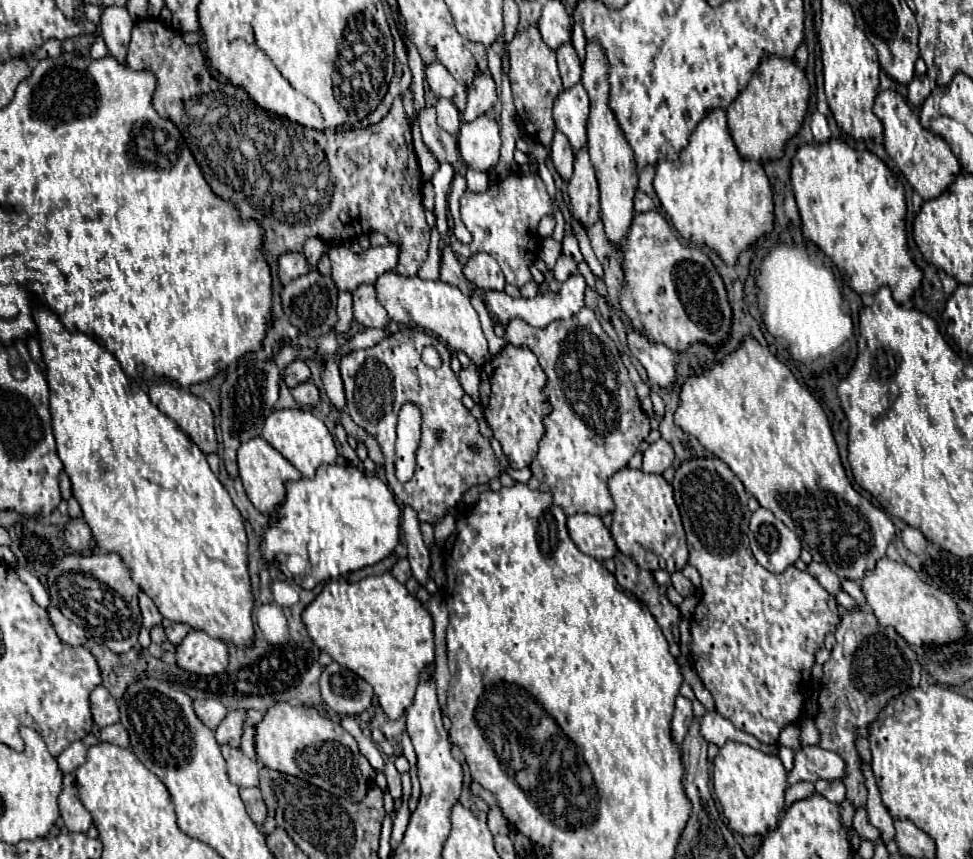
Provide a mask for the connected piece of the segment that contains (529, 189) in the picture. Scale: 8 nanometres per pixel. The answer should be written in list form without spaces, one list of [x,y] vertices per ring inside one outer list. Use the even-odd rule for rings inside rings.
[[[512,173],[504,181],[490,185],[484,193],[472,193],[466,189],[466,193],[460,197],[460,217],[472,235],[472,243],[464,245],[452,237],[450,245],[462,257],[470,257],[480,251],[492,255],[502,267],[506,283],[522,287],[524,283],[532,281],[528,267],[538,251],[538,223],[544,215],[552,215],[552,199],[540,175],[534,173],[524,177],[520,173]]]

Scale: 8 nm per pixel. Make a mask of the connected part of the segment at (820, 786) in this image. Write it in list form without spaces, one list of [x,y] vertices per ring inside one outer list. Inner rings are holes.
[[[818,779],[814,785],[816,785],[816,791],[822,793],[832,803],[842,803],[846,799],[846,787],[842,779],[834,779],[834,781]]]

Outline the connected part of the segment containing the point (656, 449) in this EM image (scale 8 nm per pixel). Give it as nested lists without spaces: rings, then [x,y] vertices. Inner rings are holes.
[[[658,439],[642,453],[642,471],[644,473],[662,473],[674,463],[674,451],[668,441]]]

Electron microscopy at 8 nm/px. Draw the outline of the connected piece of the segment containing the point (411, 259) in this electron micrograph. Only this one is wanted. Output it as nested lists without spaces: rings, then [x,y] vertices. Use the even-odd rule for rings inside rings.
[[[140,19],[132,29],[132,41],[128,47],[128,67],[152,71],[156,77],[156,91],[152,105],[160,117],[170,119],[180,129],[188,143],[196,163],[202,169],[214,195],[234,203],[242,221],[254,219],[264,227],[264,255],[280,257],[290,251],[302,251],[308,237],[320,237],[328,245],[344,243],[372,231],[388,237],[388,243],[400,243],[400,259],[392,269],[398,275],[414,277],[420,265],[426,261],[430,227],[424,217],[422,205],[422,173],[412,147],[410,119],[404,113],[402,97],[396,99],[390,113],[376,125],[358,131],[314,131],[300,127],[276,113],[258,107],[238,87],[216,81],[202,57],[198,45],[186,45],[182,35],[172,27],[166,27],[158,19]],[[230,123],[236,131],[236,149],[240,157],[230,157]]]

